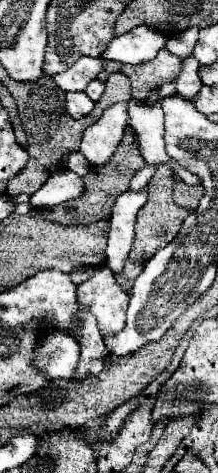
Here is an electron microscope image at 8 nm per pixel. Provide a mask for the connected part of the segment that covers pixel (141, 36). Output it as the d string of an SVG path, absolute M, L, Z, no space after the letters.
M140 25L124 35L114 37L110 49L106 49L102 57L120 63L138 65L152 61L162 47L164 47L164 35L158 33L158 29L154 27Z

